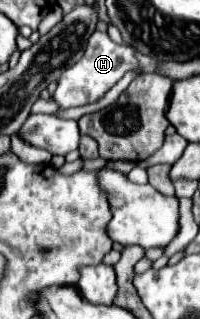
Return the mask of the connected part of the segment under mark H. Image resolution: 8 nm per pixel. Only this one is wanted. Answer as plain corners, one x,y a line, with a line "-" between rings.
94,32
88,40
88,46
82,54
82,58
66,68
66,72
62,72
60,80
58,80
58,88
54,92
54,100
60,104
62,110
72,108
72,106
84,106
84,104
92,104
96,100
100,100
126,72
140,68
134,50
126,44
118,46
114,44
106,32

